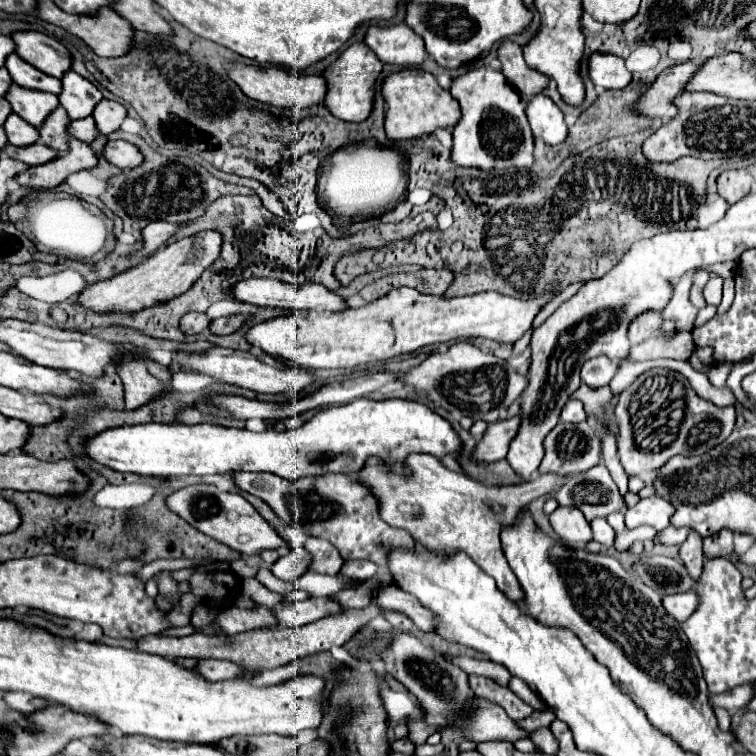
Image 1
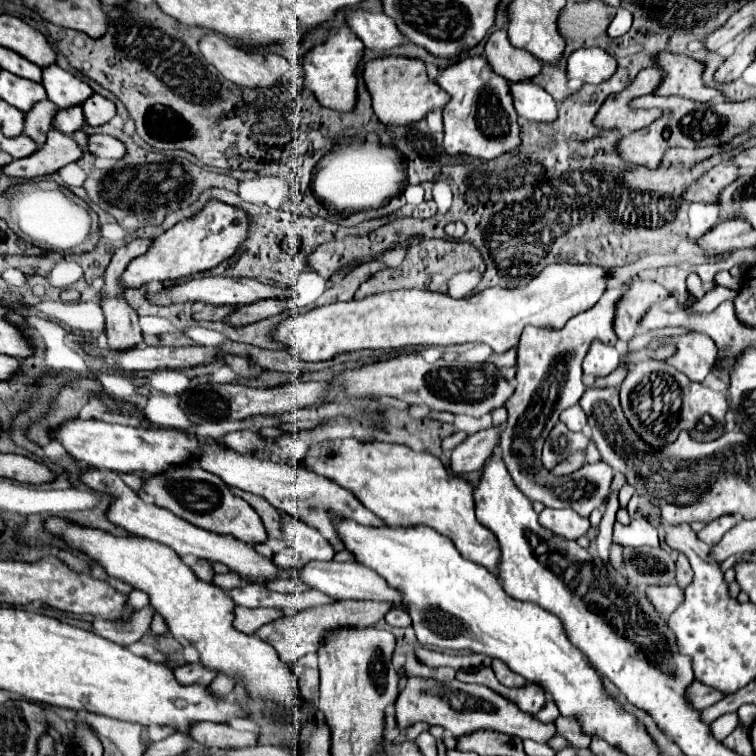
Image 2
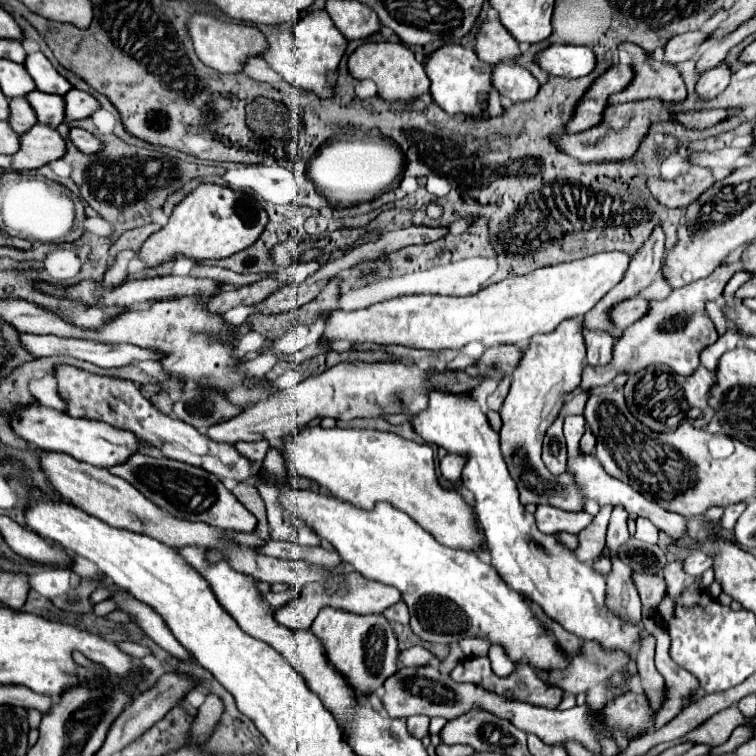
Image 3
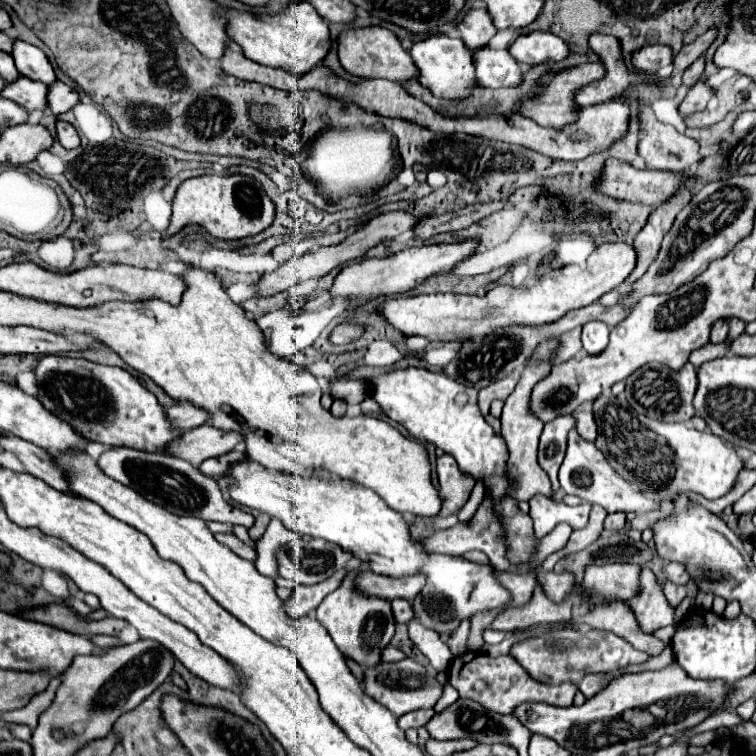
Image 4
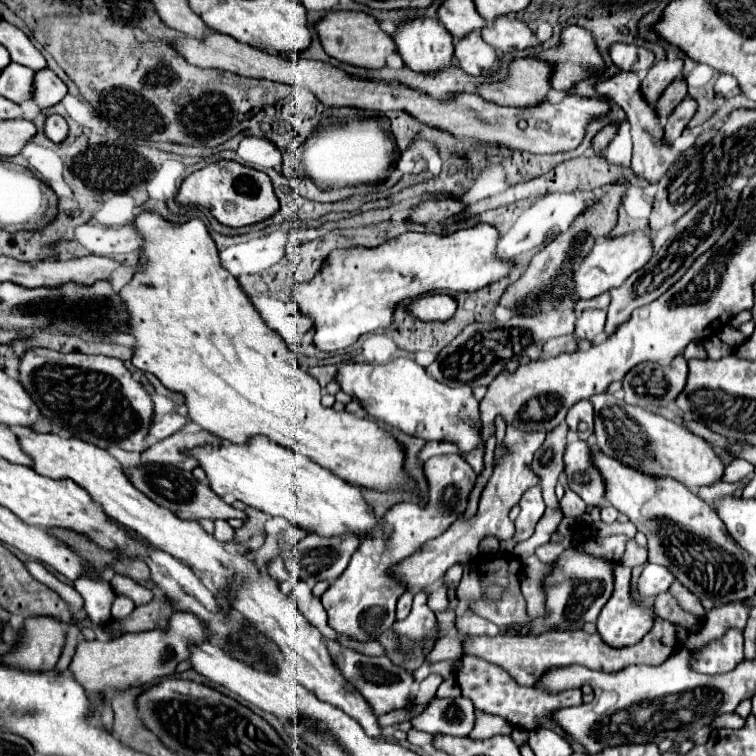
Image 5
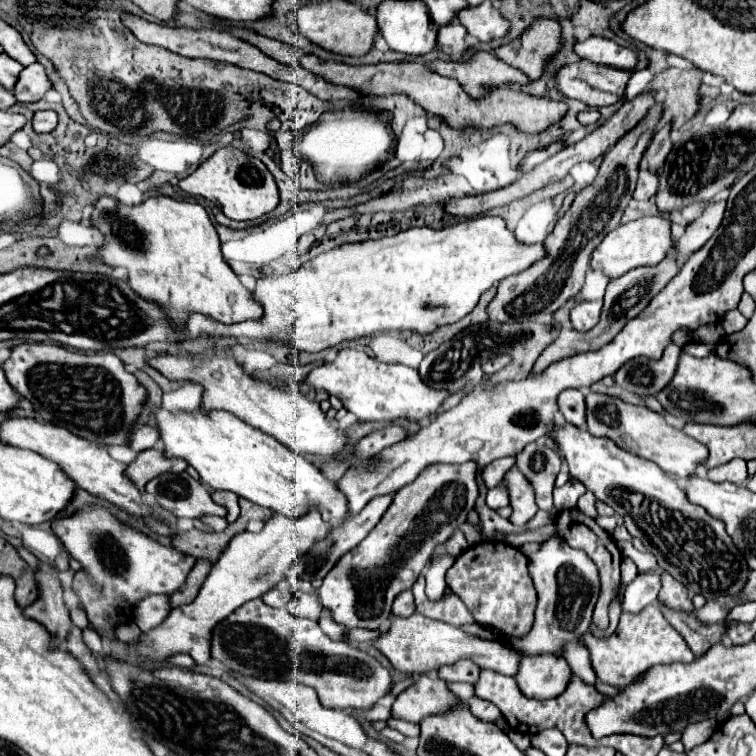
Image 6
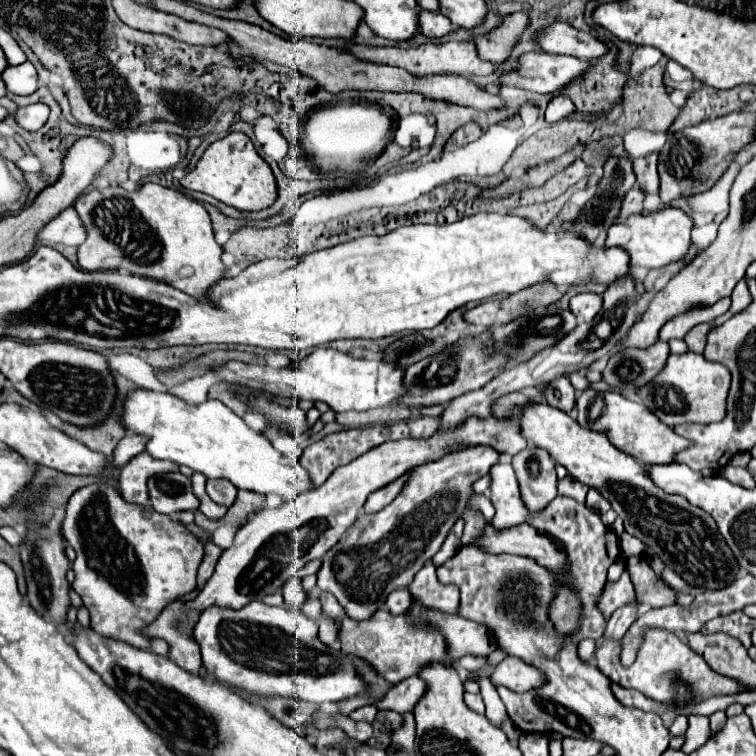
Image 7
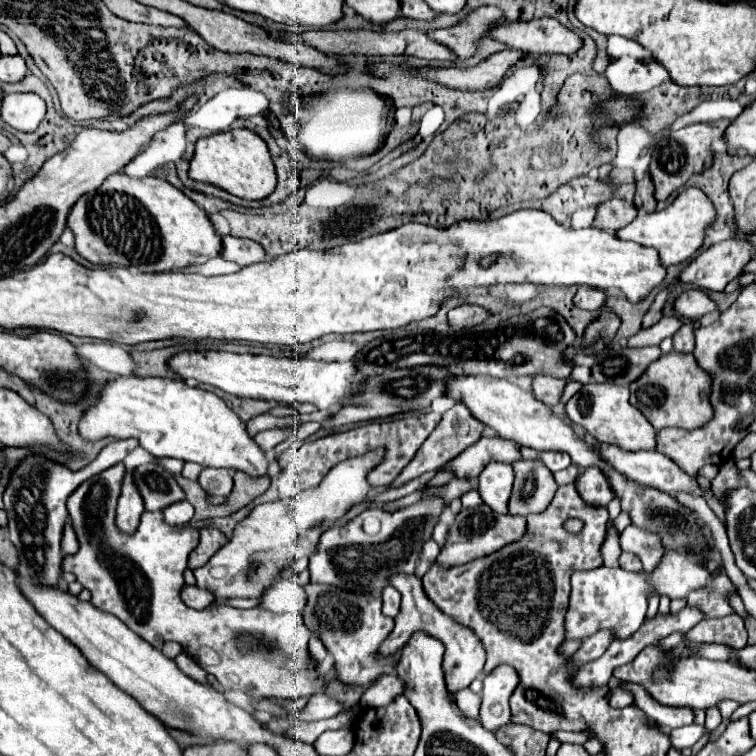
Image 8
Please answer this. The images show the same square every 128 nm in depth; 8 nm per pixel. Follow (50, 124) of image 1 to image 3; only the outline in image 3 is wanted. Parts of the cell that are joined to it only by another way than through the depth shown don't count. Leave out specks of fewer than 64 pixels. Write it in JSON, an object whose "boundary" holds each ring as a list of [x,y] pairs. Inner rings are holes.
{"boundary":[[[12,98],[10,100],[10,126],[14,128],[14,132],[28,132],[36,122],[36,112],[32,106],[28,106],[26,98]]]}

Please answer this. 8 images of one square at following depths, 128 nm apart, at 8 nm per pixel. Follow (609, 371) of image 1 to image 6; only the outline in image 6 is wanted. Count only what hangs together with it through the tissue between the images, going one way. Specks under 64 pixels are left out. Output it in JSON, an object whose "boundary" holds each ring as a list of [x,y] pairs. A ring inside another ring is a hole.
{"boundary":[[[600,300],[578,304],[578,306],[570,312],[572,328],[578,330],[578,332],[588,332],[588,330],[592,330],[592,326],[596,326],[598,320],[600,320],[600,310],[602,310],[602,302],[600,302]]]}

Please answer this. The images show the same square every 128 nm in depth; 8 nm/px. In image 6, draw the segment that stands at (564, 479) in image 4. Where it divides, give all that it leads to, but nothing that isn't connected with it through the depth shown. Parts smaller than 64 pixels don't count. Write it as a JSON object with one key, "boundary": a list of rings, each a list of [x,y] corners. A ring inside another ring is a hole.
{"boundary":[[[570,478],[562,488],[556,488],[556,490],[554,490],[554,504],[556,504],[558,510],[574,508],[576,502],[578,502],[578,498],[580,498],[582,494],[586,494],[586,492],[588,492],[588,488],[586,488],[580,480]]]}

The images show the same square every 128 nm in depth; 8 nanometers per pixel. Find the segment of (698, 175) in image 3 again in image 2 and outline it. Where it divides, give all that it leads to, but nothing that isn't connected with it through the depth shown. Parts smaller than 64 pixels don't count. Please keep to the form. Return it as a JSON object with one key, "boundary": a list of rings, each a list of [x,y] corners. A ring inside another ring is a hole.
{"boundary":[[[718,164],[710,172],[706,172],[702,180],[694,182],[684,192],[684,200],[690,200],[690,202],[698,202],[698,200],[702,200],[702,202],[718,202],[720,192],[728,184],[732,184],[738,176],[740,176],[738,166],[734,166],[734,164]]]}

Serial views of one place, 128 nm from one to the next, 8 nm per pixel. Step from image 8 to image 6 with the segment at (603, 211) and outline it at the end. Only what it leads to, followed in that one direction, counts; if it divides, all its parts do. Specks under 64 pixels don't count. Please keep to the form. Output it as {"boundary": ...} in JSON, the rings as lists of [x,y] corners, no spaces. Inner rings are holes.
{"boundary":[[[638,168],[638,186],[636,186],[634,198],[648,200],[650,196],[656,194],[656,186],[658,186],[658,174],[648,168]]]}

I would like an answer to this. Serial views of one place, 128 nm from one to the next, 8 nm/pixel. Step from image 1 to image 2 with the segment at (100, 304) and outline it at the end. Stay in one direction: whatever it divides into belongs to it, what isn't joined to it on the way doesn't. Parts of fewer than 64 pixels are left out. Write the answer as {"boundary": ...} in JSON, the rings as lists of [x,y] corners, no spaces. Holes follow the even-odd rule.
{"boundary":[[[210,200],[204,210],[192,218],[176,224],[166,230],[160,238],[156,238],[150,250],[138,258],[134,258],[124,274],[120,276],[122,288],[140,288],[150,280],[180,280],[198,272],[206,272],[226,258],[230,258],[240,242],[244,242],[248,234],[248,214],[240,208],[228,206],[218,200]]]}

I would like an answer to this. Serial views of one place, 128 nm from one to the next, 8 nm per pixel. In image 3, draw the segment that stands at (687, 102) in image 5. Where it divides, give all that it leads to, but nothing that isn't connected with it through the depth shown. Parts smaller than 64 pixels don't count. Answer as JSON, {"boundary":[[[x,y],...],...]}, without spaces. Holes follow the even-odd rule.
{"boundary":[[[720,62],[718,66],[714,66],[714,68],[710,68],[710,70],[706,70],[706,72],[702,74],[702,78],[700,78],[698,84],[696,84],[696,92],[698,92],[704,100],[710,100],[710,98],[714,98],[716,94],[724,92],[726,86],[730,84],[730,80],[732,80],[730,64]]]}

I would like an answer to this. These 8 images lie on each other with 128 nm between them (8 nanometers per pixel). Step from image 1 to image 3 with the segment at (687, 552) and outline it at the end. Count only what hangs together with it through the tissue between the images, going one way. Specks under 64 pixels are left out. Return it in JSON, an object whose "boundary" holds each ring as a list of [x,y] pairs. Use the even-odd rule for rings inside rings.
{"boundary":[[[682,560],[670,562],[664,568],[664,578],[668,584],[668,596],[670,598],[678,598],[684,592],[684,588],[688,588],[694,582],[694,578],[682,570]]]}

